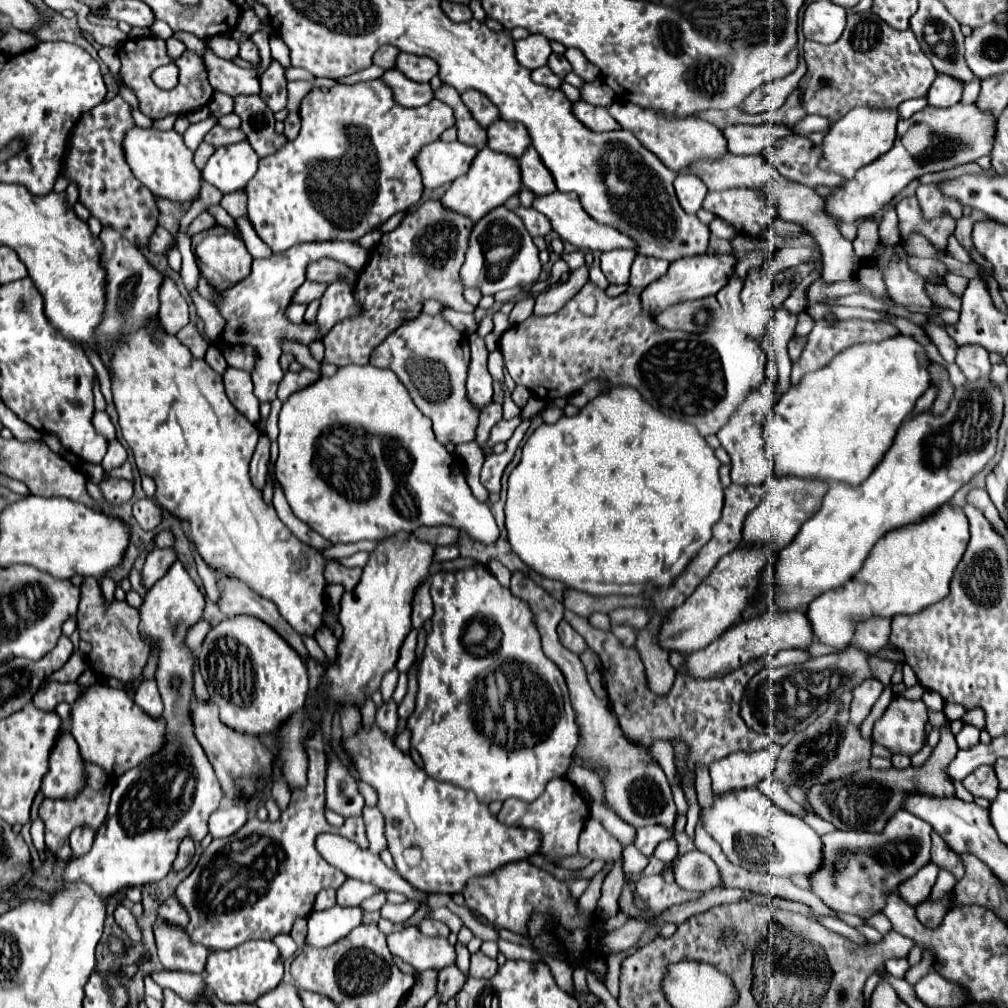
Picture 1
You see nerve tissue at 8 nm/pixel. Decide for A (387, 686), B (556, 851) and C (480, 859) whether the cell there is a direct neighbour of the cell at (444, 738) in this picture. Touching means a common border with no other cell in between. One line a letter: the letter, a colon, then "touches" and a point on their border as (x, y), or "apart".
A: apart
B: touches (538, 796)
C: touches (455, 785)

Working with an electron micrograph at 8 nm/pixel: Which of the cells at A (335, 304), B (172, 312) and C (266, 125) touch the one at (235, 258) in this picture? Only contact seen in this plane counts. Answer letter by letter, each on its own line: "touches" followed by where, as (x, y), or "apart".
A: apart
B: apart
C: apart

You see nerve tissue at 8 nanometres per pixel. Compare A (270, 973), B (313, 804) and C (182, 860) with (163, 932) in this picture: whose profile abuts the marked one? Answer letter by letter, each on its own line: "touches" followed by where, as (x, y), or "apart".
A: touches (206, 962)
B: touches (196, 942)
C: apart

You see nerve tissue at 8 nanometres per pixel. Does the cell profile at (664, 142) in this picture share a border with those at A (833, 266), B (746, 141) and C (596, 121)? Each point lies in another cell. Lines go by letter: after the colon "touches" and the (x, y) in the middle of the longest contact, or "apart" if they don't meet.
A: touches (704, 160)
B: touches (725, 139)
C: touches (613, 118)

